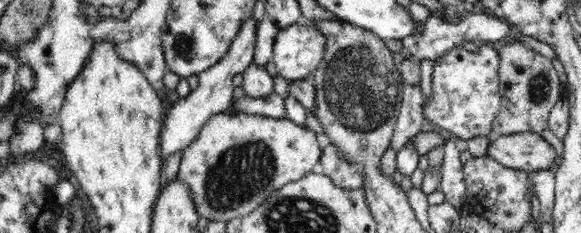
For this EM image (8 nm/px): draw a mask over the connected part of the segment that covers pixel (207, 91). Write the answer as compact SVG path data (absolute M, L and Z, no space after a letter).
M252 16L247 20L239 34L236 34L235 40L232 40L229 50L225 56L210 66L207 70L198 74L198 85L186 97L180 97L178 102L174 103L167 111L166 118L163 120L162 132L158 136L160 155L162 162L171 158L175 152L181 152L199 136L199 132L205 122L214 114L226 111L231 104L233 97L233 76L242 73L251 62L254 62L254 48L256 43L256 32L258 27Z

